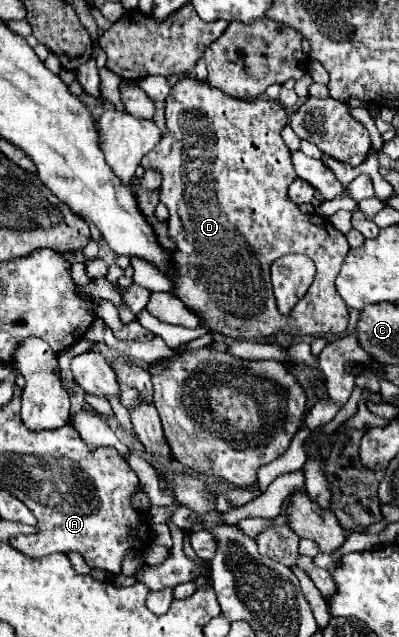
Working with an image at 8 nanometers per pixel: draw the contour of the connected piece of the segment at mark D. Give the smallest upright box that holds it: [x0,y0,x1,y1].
[142,75,350,339]

